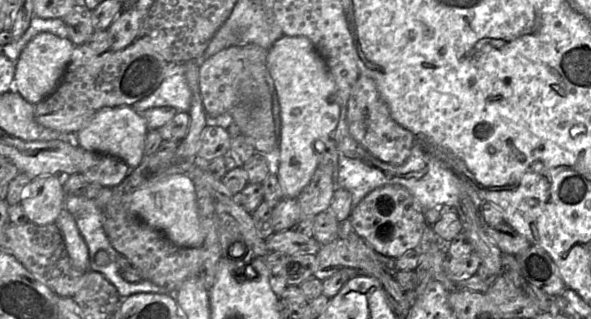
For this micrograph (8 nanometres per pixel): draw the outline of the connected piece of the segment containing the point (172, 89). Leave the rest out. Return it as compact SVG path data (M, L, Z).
M168 63L160 85L150 95L130 107L137 113L162 106L188 113L191 101L192 91L186 79L184 63Z

